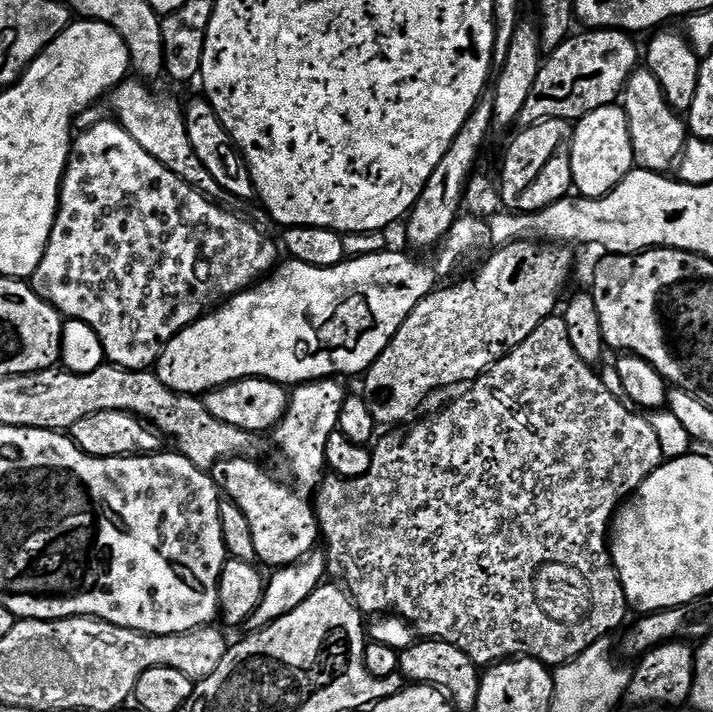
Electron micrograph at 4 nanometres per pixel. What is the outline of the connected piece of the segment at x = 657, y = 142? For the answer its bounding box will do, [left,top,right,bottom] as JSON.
[622,67,690,173]

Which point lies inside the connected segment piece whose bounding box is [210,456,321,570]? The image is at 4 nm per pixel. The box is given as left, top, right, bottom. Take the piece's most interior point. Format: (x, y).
(283, 523)

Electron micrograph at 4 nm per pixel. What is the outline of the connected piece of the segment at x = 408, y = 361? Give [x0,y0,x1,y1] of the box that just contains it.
[362,240,572,425]

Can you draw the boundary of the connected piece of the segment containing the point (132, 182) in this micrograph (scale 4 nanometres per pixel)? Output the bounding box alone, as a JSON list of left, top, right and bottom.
[30,122,277,372]

